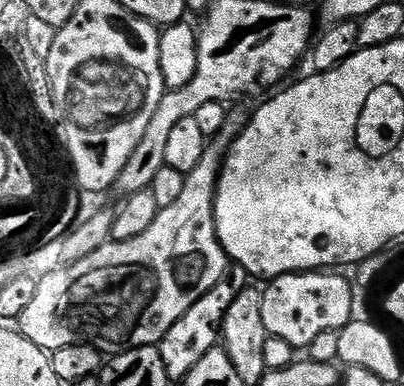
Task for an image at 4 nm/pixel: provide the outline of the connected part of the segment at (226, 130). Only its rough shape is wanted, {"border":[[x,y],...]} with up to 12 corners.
{"border":[[228,112],[145,235],[40,276],[18,332],[48,351],[158,346],[227,274]]}

